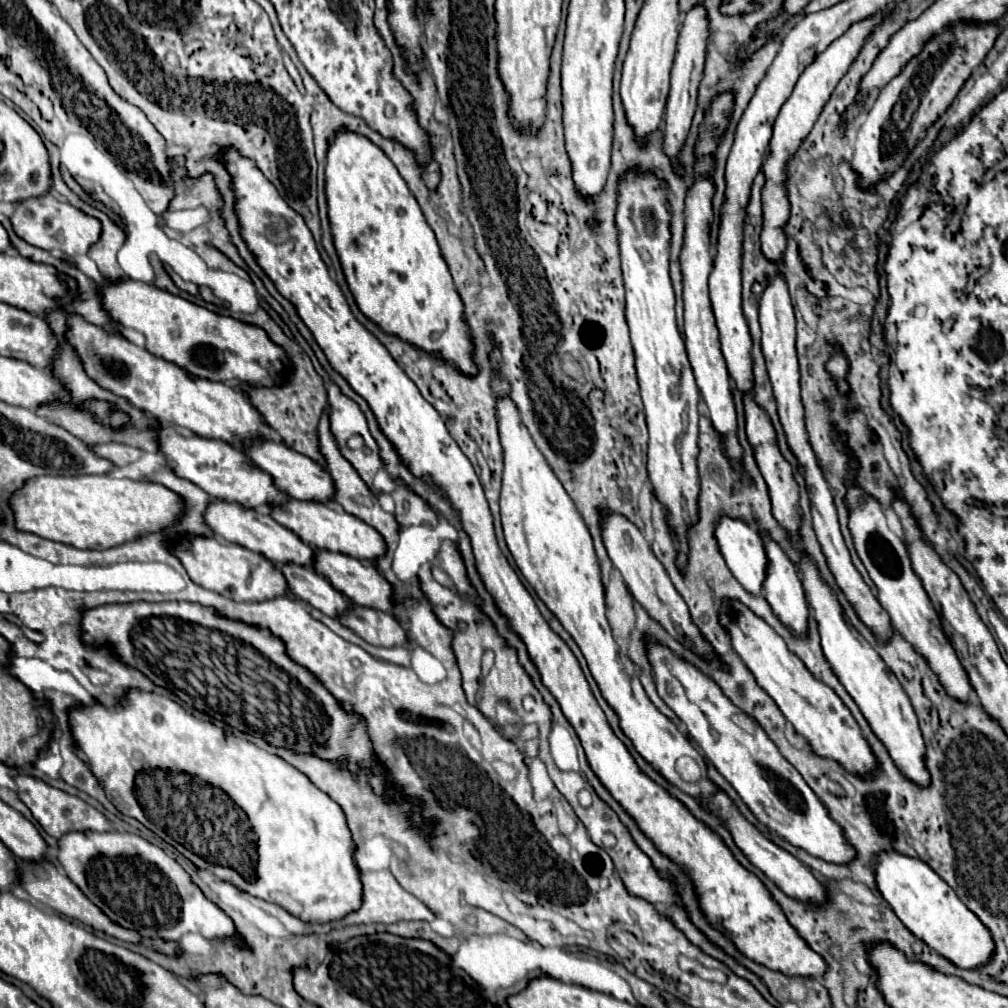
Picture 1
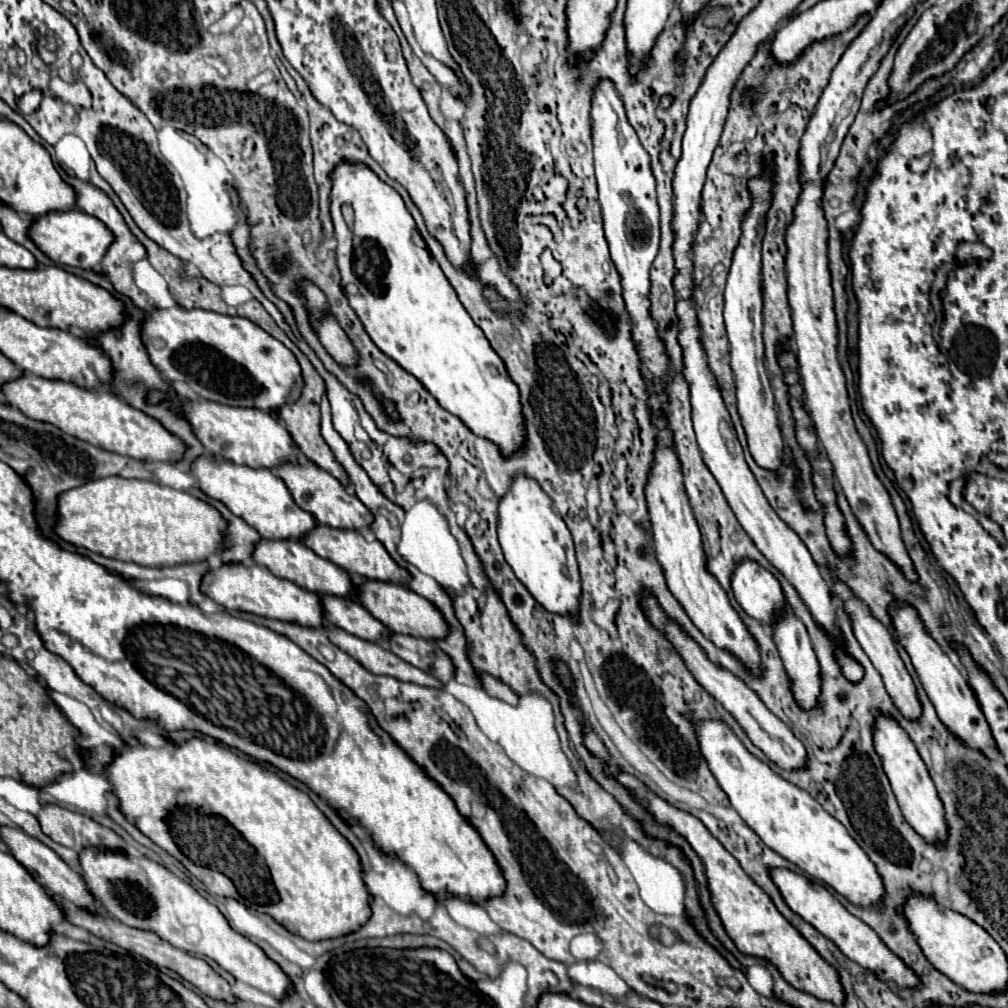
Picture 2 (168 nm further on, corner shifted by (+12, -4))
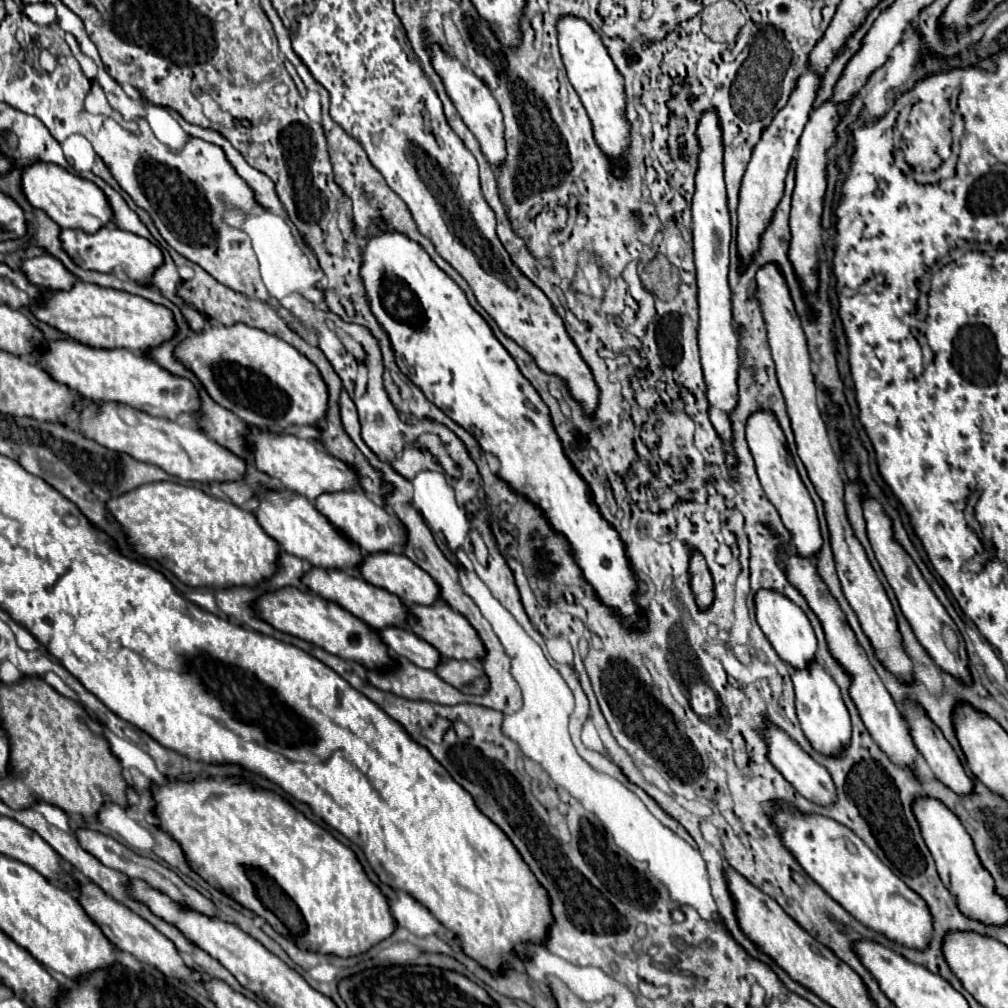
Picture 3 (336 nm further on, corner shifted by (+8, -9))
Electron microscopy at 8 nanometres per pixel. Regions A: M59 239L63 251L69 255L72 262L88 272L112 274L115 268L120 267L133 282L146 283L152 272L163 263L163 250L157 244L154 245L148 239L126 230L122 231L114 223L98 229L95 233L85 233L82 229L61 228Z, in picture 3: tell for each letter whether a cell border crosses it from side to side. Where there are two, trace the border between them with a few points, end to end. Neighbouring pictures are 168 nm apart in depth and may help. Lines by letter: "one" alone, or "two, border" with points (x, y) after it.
A: one

